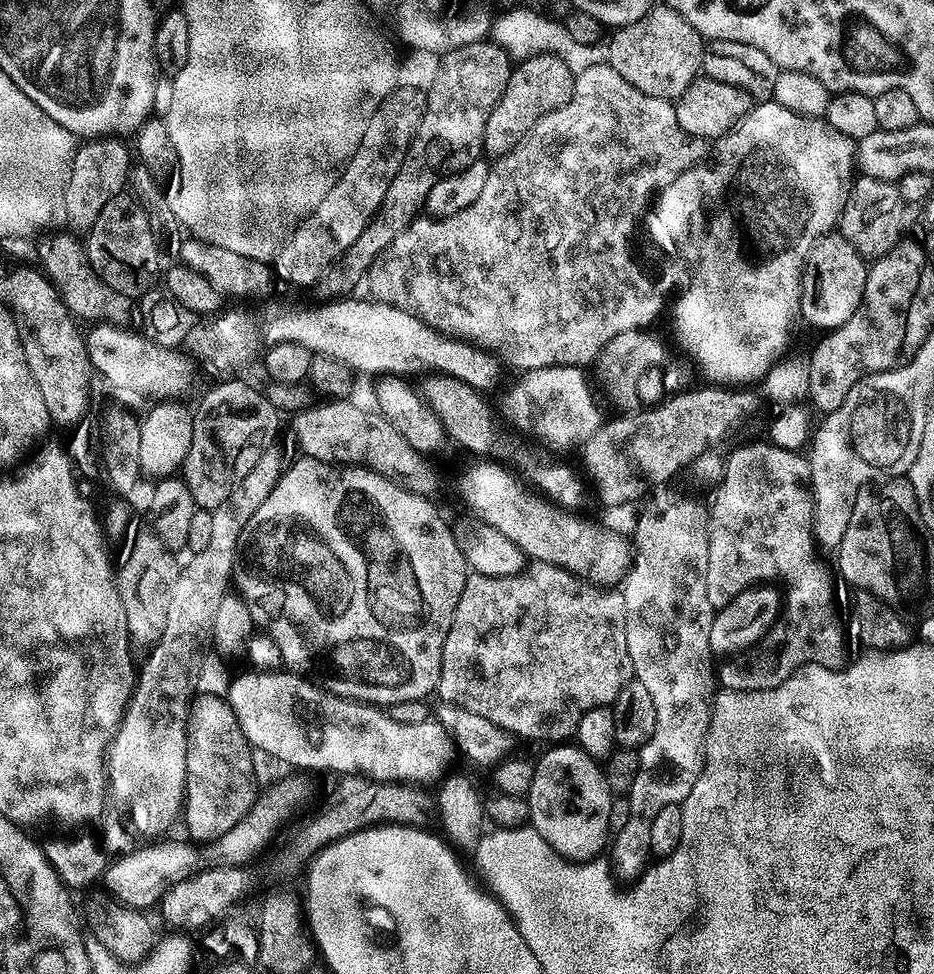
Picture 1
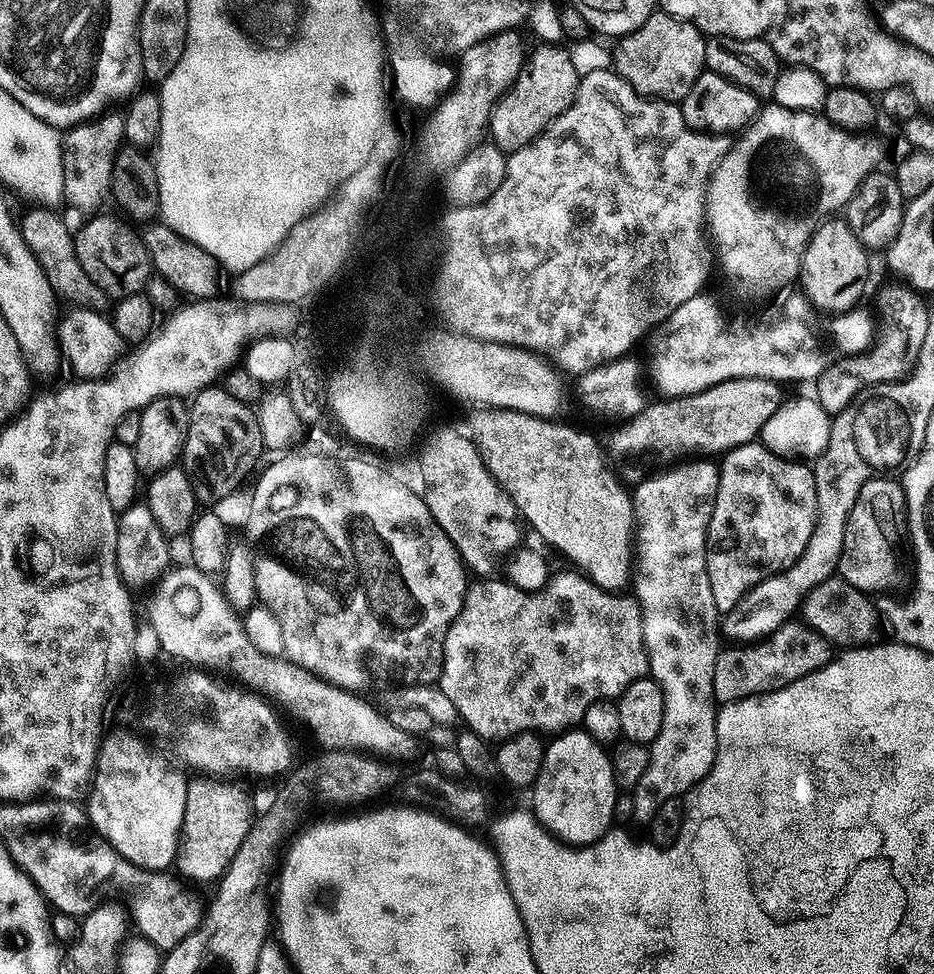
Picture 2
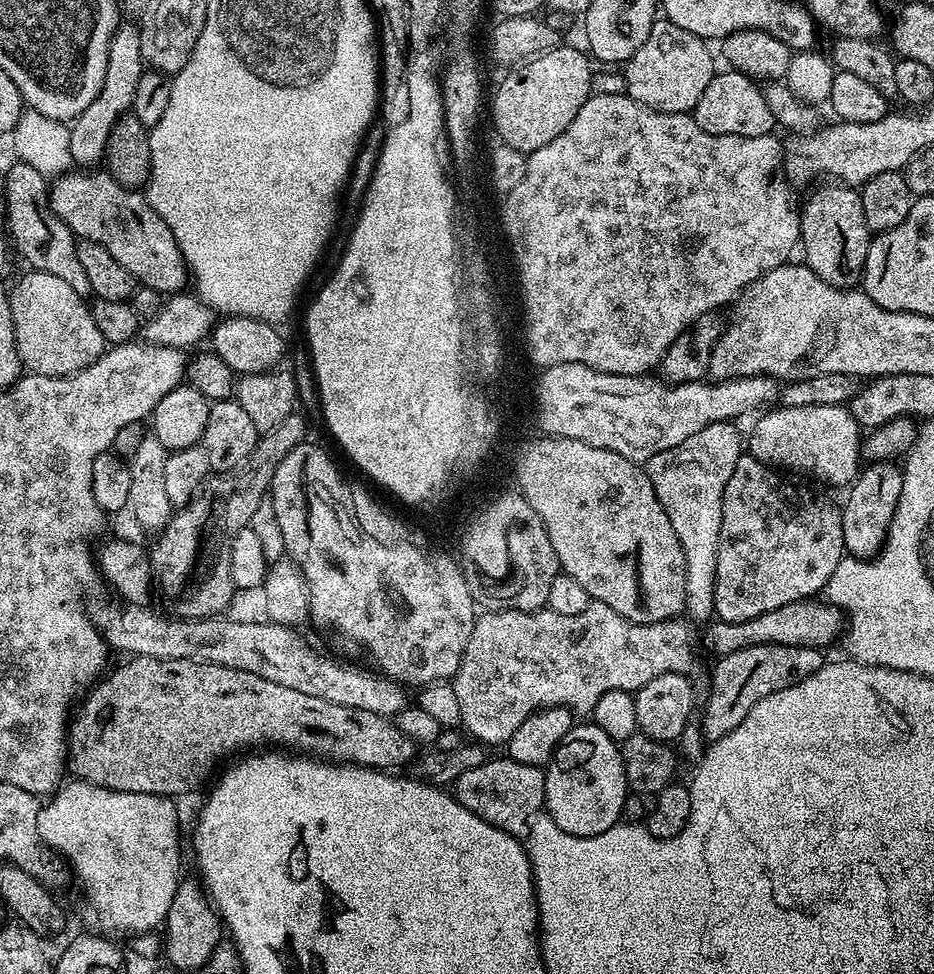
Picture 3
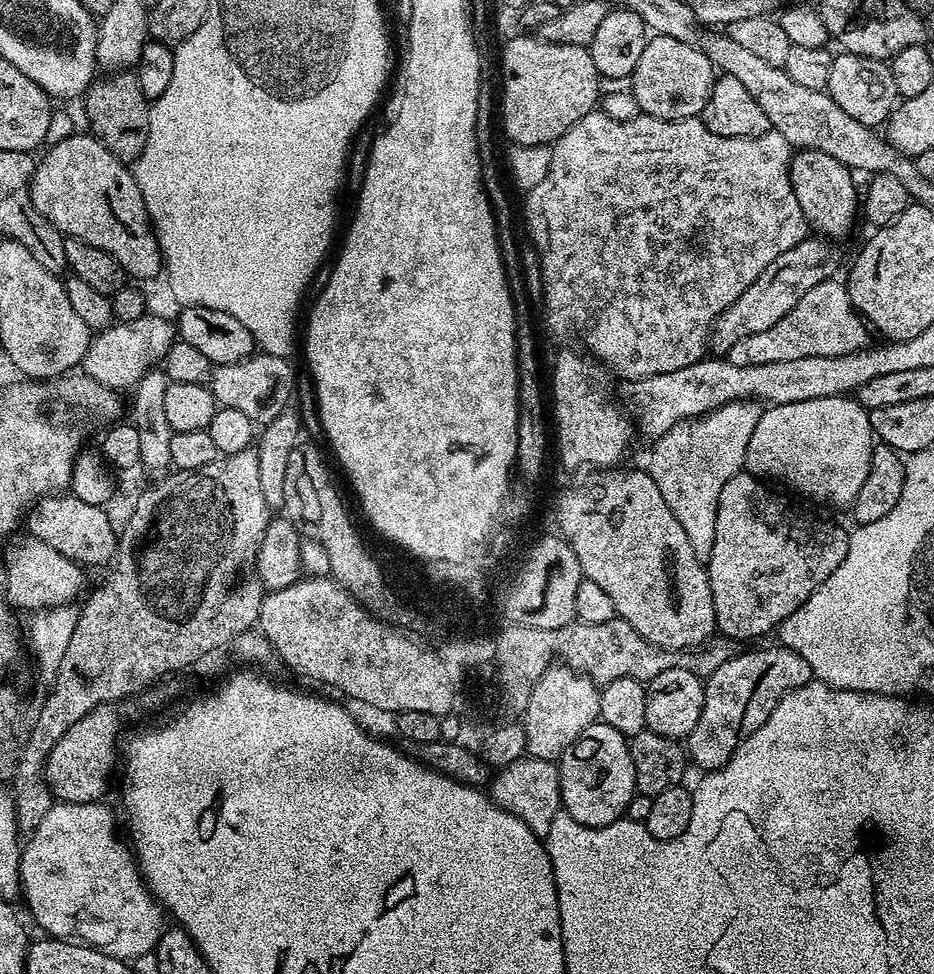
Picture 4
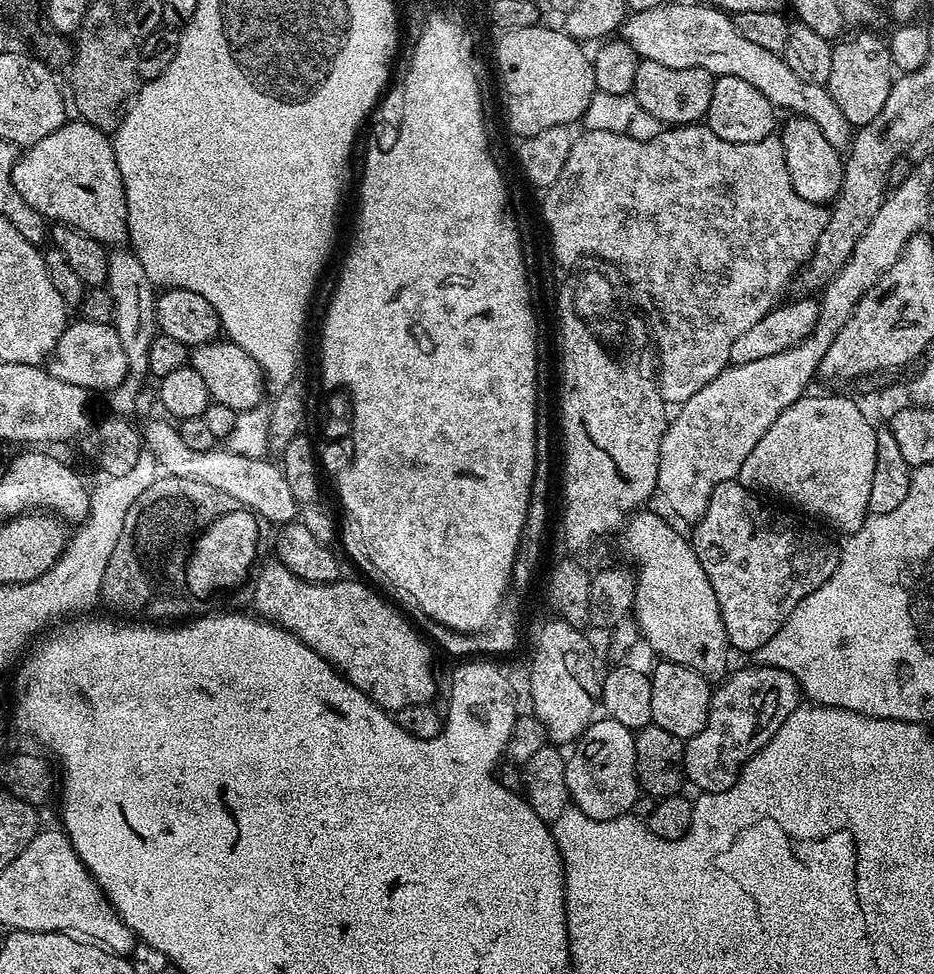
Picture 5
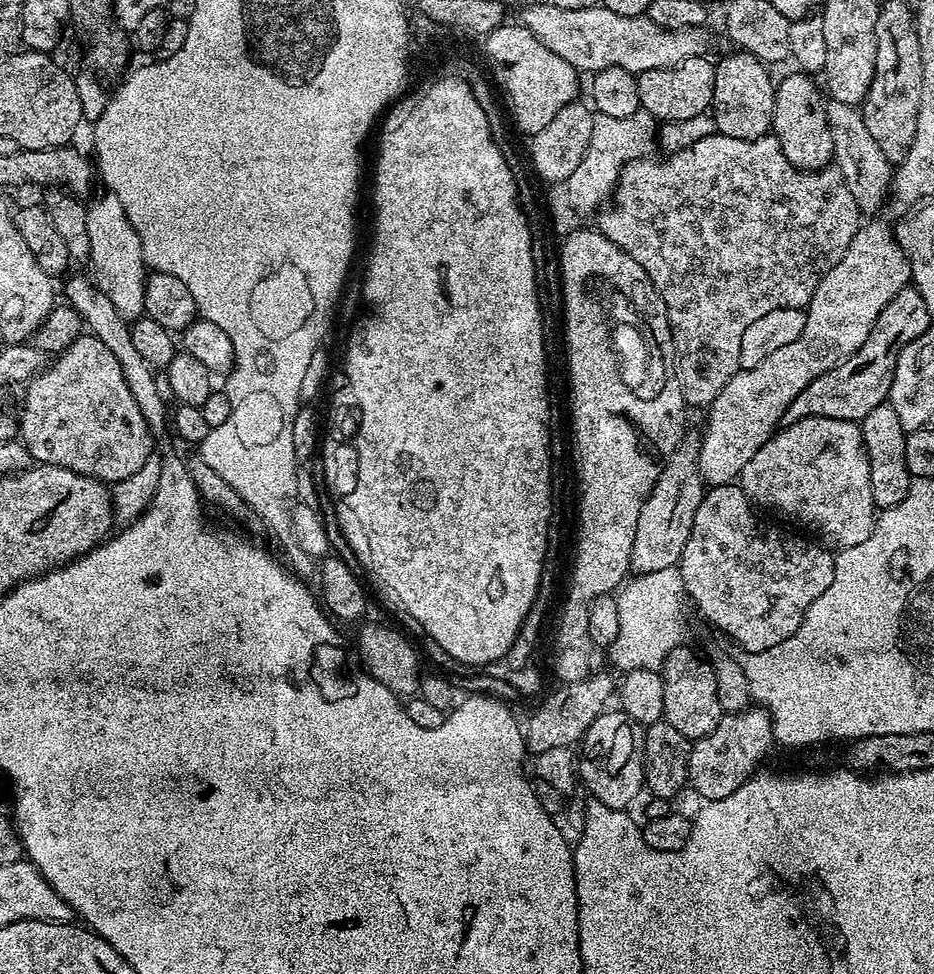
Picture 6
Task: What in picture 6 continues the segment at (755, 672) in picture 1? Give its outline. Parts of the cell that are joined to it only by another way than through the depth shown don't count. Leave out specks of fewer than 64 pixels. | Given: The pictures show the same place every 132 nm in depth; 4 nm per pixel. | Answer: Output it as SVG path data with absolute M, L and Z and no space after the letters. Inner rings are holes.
M749 706L743 712L721 715L714 730L701 740L691 741L688 784L705 801L734 794L761 767L768 747L773 747L772 719L765 708Z

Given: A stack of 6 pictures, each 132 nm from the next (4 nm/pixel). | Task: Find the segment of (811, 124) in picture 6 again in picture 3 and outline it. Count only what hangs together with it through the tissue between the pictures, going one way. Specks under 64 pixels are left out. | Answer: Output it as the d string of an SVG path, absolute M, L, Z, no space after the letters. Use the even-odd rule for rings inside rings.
M824 182L820 189L805 202L800 212L800 244L804 248L803 263L818 278L825 280L830 286L852 290L861 283L864 275L864 263L868 253L870 233L866 226L866 214L862 214L860 193L855 187L839 182Z

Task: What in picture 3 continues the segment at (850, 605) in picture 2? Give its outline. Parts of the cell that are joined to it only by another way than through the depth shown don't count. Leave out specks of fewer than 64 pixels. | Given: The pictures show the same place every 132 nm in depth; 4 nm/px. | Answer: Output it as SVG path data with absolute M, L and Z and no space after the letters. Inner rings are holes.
M809 598L792 601L768 613L759 614L756 618L750 618L749 621L728 622L716 618L707 625L707 628L708 644L716 651L717 657L734 654L734 650L746 650L750 646L762 646L763 644L806 646L824 650L827 649L827 644L841 637L842 613L839 608L823 599Z

